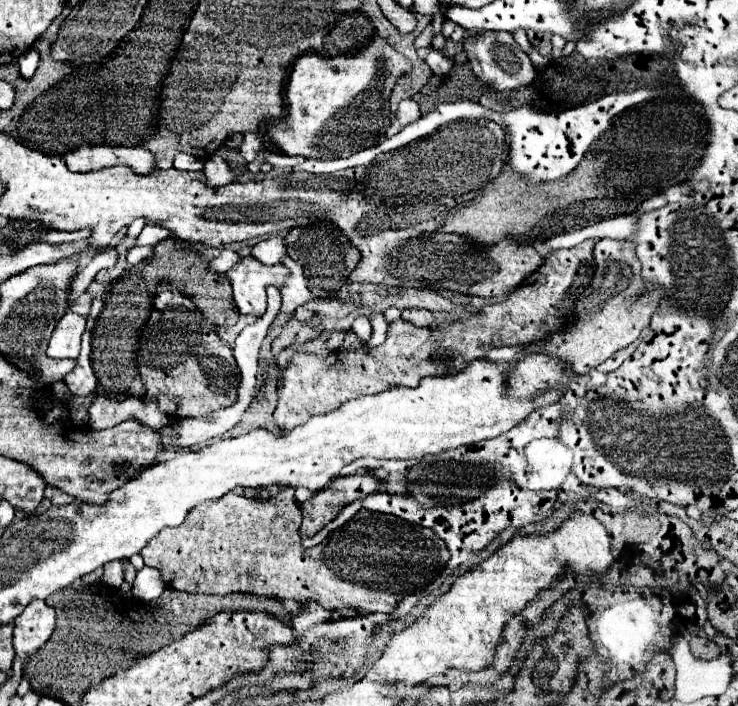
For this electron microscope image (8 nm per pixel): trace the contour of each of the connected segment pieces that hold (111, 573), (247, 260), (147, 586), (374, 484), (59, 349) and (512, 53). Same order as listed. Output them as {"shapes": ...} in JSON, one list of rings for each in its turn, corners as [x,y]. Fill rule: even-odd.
{"shapes":[[[[116,561],[116,563],[108,563],[108,567],[104,567],[104,577],[102,581],[110,587],[120,587],[122,581],[124,581],[124,569],[122,569],[122,563]]],[[[242,257],[226,277],[234,289],[234,301],[244,315],[262,317],[266,311],[266,287],[280,287],[288,281],[290,271],[280,265],[264,265],[256,257]]],[[[142,567],[142,569],[136,573],[134,585],[132,585],[132,593],[134,593],[136,599],[152,601],[152,599],[156,599],[158,595],[162,595],[164,589],[166,589],[166,583],[162,581],[160,571],[156,571],[156,569],[152,569],[152,567]]],[[[356,473],[332,481],[326,489],[314,493],[308,501],[300,503],[302,511],[300,535],[302,537],[314,535],[328,521],[332,521],[344,505],[356,499],[364,499],[374,491],[384,491],[384,487],[374,479],[372,473]]],[[[68,311],[60,323],[56,325],[56,331],[52,333],[52,339],[48,341],[48,357],[52,359],[76,359],[80,355],[80,341],[84,333],[84,317]]],[[[482,31],[474,35],[474,73],[502,97],[508,97],[510,91],[528,85],[536,77],[530,57],[518,47],[508,31]]]]}

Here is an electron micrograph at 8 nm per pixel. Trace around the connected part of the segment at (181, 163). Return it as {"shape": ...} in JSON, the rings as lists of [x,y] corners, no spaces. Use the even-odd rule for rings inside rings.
{"shape":[[[178,153],[174,157],[174,169],[184,169],[184,171],[202,171],[204,167],[204,161],[202,159],[196,159],[192,155],[186,155],[186,153]]]}

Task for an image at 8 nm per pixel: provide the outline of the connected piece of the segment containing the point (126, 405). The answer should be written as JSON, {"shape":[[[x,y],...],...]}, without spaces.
{"shape":[[[94,393],[90,405],[90,427],[108,429],[126,419],[138,419],[152,429],[162,429],[170,423],[170,417],[160,411],[156,401],[144,401],[144,397],[126,397],[114,399],[106,393]]]}

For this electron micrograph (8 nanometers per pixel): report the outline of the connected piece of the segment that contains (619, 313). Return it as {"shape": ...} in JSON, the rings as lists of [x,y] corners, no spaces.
{"shape":[[[600,239],[594,245],[594,261],[596,261],[596,273],[588,289],[584,289],[584,293],[576,301],[578,319],[572,331],[554,333],[546,341],[532,343],[528,347],[530,351],[544,351],[552,357],[570,361],[572,369],[578,375],[590,373],[612,353],[634,343],[642,335],[642,331],[650,325],[650,317],[662,297],[660,291],[648,291],[638,297],[638,291],[642,289],[642,277],[640,277],[640,261],[634,253],[632,241]]]}

